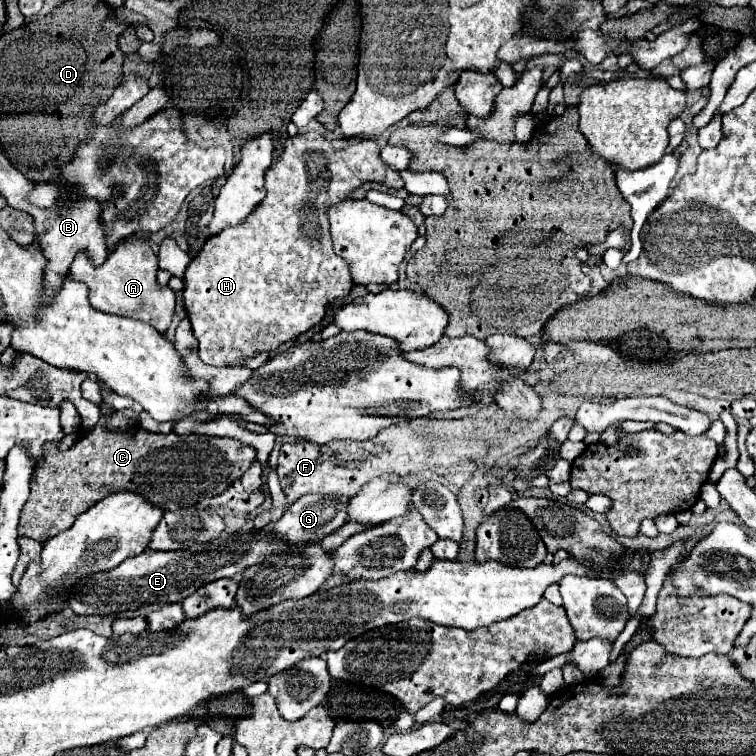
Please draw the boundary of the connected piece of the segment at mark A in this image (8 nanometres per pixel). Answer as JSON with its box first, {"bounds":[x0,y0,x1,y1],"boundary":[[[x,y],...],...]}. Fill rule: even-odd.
{"bounds":[70,238,176,334],"boundary":[[[136,238],[136,240],[124,240],[110,248],[110,254],[102,266],[96,266],[88,254],[80,252],[76,254],[70,274],[74,280],[80,280],[88,284],[90,288],[90,304],[98,312],[126,316],[134,320],[148,322],[154,326],[160,334],[166,334],[176,306],[174,292],[164,286],[160,288],[156,284],[156,254],[152,252],[148,240]]]}

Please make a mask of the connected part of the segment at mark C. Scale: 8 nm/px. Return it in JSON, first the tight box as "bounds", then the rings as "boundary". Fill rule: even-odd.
{"bounds":[20,414,256,542],"boundary":[[[102,414],[92,430],[80,428],[76,442],[68,450],[60,450],[60,442],[44,444],[44,454],[30,482],[30,496],[20,512],[20,536],[46,542],[68,530],[76,516],[116,492],[140,494],[164,512],[194,506],[224,492],[256,460],[256,450],[234,438],[156,434],[138,424],[130,426],[130,430],[114,432],[106,428],[108,418],[110,414]]]}

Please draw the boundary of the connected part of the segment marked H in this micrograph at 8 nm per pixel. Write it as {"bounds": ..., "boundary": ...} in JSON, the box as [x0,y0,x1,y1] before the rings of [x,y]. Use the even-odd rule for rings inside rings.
{"bounds":[184,132,402,366],"boundary":[[[304,132],[286,140],[284,154],[278,162],[272,162],[264,174],[264,202],[260,202],[260,206],[240,226],[224,228],[220,234],[208,238],[184,274],[184,306],[188,310],[194,336],[200,342],[202,362],[224,366],[238,364],[254,352],[276,352],[280,344],[316,326],[326,314],[326,304],[350,292],[352,278],[348,264],[332,250],[326,210],[328,206],[346,200],[348,192],[364,182],[380,182],[390,188],[402,188],[398,170],[388,168],[380,160],[380,148],[374,140],[364,138],[344,150],[334,150],[332,144],[318,132]]]}

